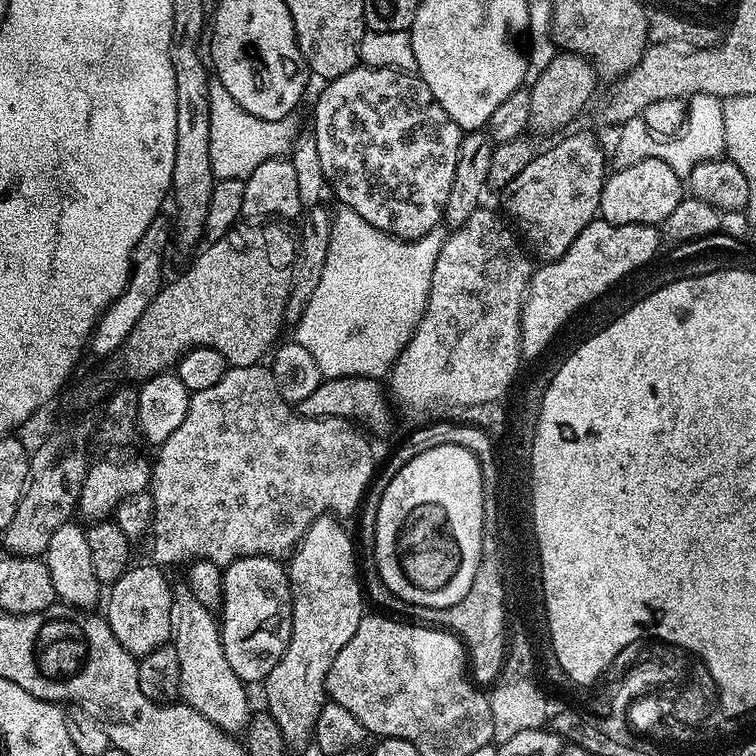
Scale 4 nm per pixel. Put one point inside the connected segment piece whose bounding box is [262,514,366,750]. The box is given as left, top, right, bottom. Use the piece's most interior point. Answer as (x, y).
(327, 605)

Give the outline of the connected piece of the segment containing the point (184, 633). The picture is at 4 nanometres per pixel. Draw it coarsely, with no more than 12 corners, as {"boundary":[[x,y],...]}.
{"boundary":[[187,583],[170,602],[180,696],[229,734],[248,727],[213,609]]}

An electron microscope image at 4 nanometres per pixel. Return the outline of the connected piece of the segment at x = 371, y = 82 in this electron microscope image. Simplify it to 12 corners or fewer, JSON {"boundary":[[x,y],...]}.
{"boundary":[[357,66],[310,128],[345,208],[443,221],[462,130],[419,74]]}

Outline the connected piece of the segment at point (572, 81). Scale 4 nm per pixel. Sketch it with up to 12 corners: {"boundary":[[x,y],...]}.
{"boundary":[[561,51],[535,73],[531,131],[564,128],[592,96],[598,73]]}

